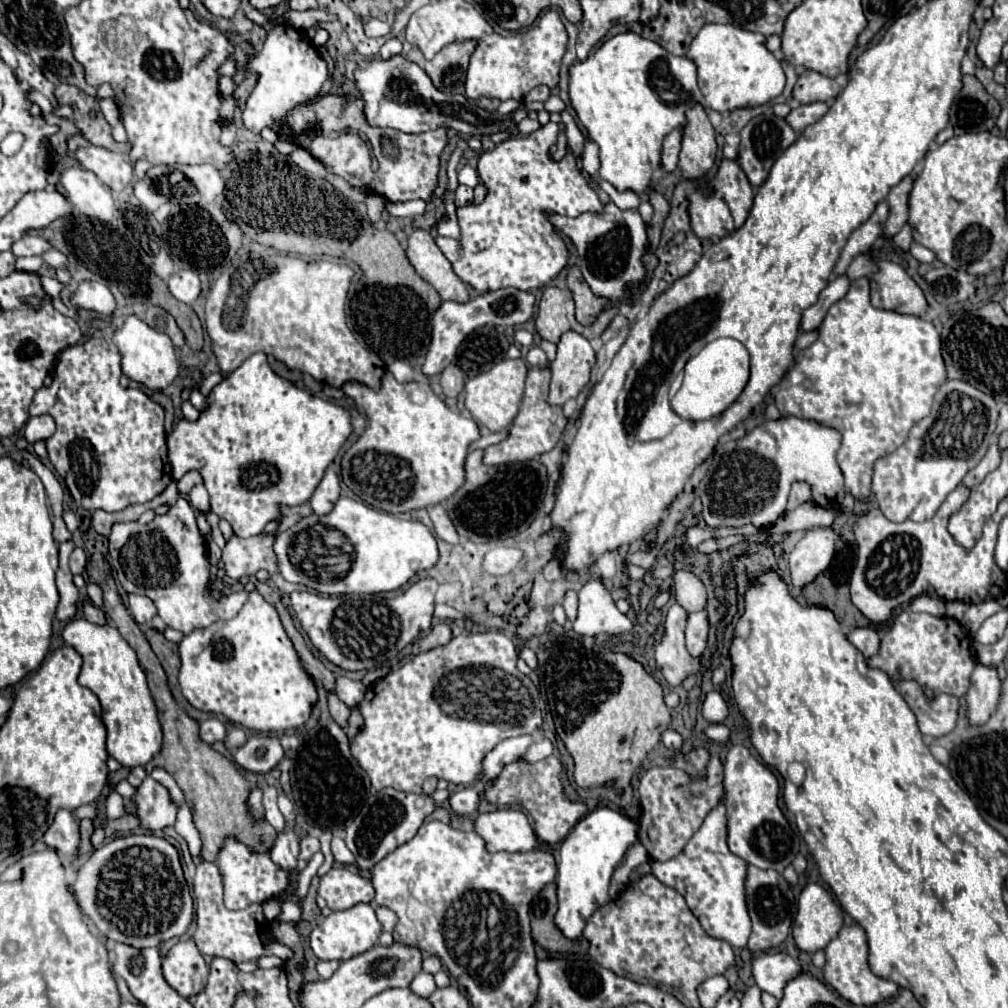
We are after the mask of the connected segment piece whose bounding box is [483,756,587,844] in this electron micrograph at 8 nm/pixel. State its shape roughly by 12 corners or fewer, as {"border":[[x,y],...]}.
{"border":[[557,756],[511,762],[489,804],[523,808],[557,844],[587,814],[565,796]]}

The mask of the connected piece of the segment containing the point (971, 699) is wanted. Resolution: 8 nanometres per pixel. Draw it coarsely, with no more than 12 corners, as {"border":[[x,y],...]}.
{"border":[[977,662],[967,692],[969,720],[989,720],[999,700],[997,668]]}

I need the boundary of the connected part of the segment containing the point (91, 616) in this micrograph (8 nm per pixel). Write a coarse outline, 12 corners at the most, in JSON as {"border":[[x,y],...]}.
{"border":[[91,602],[83,604],[85,618],[93,624],[107,624],[101,608]]}

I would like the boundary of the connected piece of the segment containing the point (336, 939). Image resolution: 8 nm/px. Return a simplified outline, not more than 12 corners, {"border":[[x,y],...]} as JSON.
{"border":[[371,904],[325,916],[311,930],[319,960],[349,960],[379,940]]}

